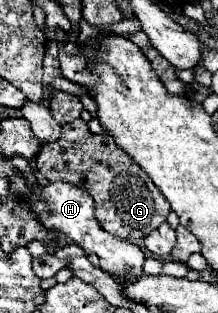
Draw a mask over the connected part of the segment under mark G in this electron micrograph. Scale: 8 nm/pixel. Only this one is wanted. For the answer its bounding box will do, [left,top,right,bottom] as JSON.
[36,118,170,243]

